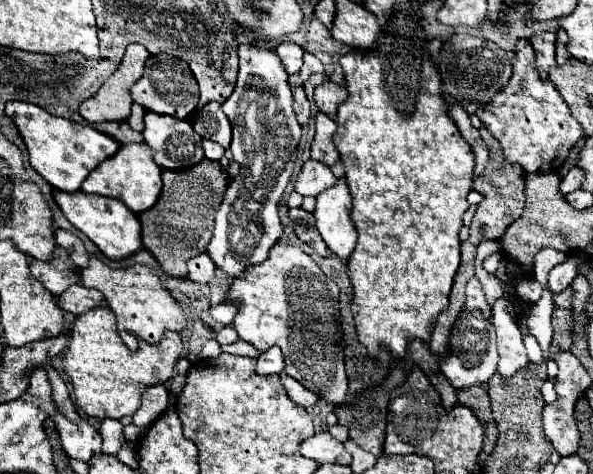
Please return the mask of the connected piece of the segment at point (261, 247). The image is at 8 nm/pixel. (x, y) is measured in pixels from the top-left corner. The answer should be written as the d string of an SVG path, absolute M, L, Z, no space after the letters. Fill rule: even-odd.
M249 45L239 47L239 75L235 91L223 103L223 111L233 125L233 141L229 149L233 159L239 161L241 171L227 185L207 253L227 275L239 277L245 267L265 261L269 249L283 233L277 207L293 175L297 145L301 139L301 125L293 111L293 93L283 63L275 51Z

